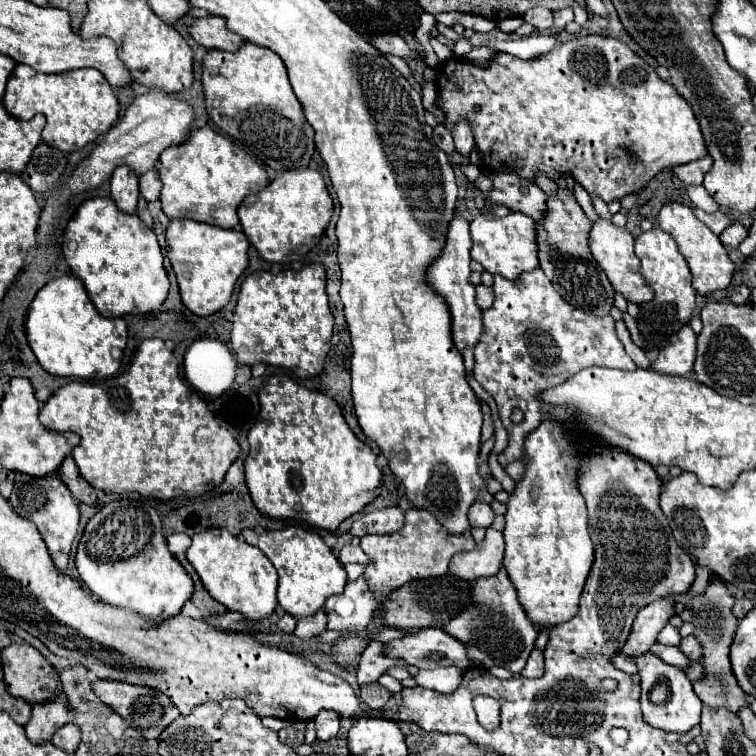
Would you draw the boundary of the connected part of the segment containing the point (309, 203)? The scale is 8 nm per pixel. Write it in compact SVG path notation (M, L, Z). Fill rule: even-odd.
M291 170L277 176L255 198L239 206L239 220L247 240L257 248L259 256L267 262L289 264L301 254L315 248L331 222L333 200L327 192L323 176L317 170Z

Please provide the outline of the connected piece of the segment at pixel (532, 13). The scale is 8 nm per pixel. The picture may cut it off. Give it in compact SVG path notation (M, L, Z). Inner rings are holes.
M531 8L523 14L523 20L533 24L537 30L549 30L553 26L553 12L547 8Z

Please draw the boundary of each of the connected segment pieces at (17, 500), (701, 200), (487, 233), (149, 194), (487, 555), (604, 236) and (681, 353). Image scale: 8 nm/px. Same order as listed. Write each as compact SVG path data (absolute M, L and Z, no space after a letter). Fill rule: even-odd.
M17 474L9 504L21 518L27 518L37 526L41 538L47 544L47 550L49 550L49 556L51 556L55 568L59 572L65 572L71 544L73 544L73 538L77 536L77 528L79 528L79 504L73 500L69 488L65 488L65 484L55 474L43 476L43 478Z
M685 185L688 196L694 206L705 212L716 212L720 210L719 205L709 197L708 192L703 189L703 185Z
M511 212L503 218L499 216L489 216L489 214L477 214L471 220L471 258L483 264L483 268L489 274L499 274L507 280L515 280L521 272L533 270L539 266L537 258L537 244L535 244L535 220L521 214L521 212Z
M149 170L149 172L145 172L145 174L139 176L139 192L141 192L141 196L143 196L147 202L159 198L161 180L159 180L159 176L157 176L155 170Z
M487 528L485 540L477 544L477 548L453 556L451 574L459 576L461 580L495 576L497 570L501 568L501 560L503 560L503 534L493 528Z
M599 218L597 222L593 222L593 228L589 232L589 246L591 246L591 254L595 262L603 268L609 282L619 294L623 294L629 302L641 304L653 298L653 290L645 284L643 276L639 274L639 258L633 252L633 244L635 240L627 228L619 228L611 220L605 220L605 218Z
M683 326L659 352L657 360L653 362L653 370L677 376L689 376L695 362L695 340L697 336L691 332L691 326Z

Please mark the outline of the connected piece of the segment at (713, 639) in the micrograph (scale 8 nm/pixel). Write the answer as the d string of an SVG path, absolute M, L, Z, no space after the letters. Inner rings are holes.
M713 578L705 590L703 596L697 596L693 600L693 624L697 628L695 638L703 644L703 658L701 664L705 668L705 680L695 682L695 694L711 708L729 708L733 712L737 712L743 704L745 704L745 692L739 688L733 672L731 672L731 662L729 662L729 646L733 640L733 634L737 630L737 618L733 618L731 614L731 606L733 606L733 596L727 592L727 586L719 580Z

